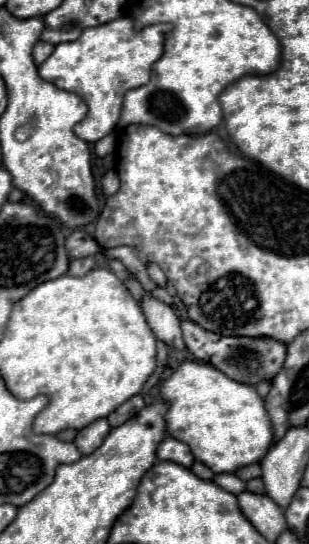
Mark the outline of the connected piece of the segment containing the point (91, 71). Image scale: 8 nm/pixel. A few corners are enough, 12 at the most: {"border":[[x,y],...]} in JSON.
{"border":[[130,17],[86,29],[40,65],[88,115],[96,143],[120,121],[126,91],[162,57],[158,23]]}

